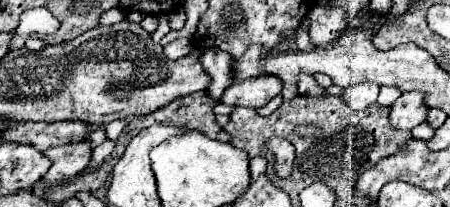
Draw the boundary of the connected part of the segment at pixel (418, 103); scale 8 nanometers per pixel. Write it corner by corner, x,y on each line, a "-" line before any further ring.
404,92
390,108
390,124
394,128
412,130
414,126
426,122
428,106
422,92

